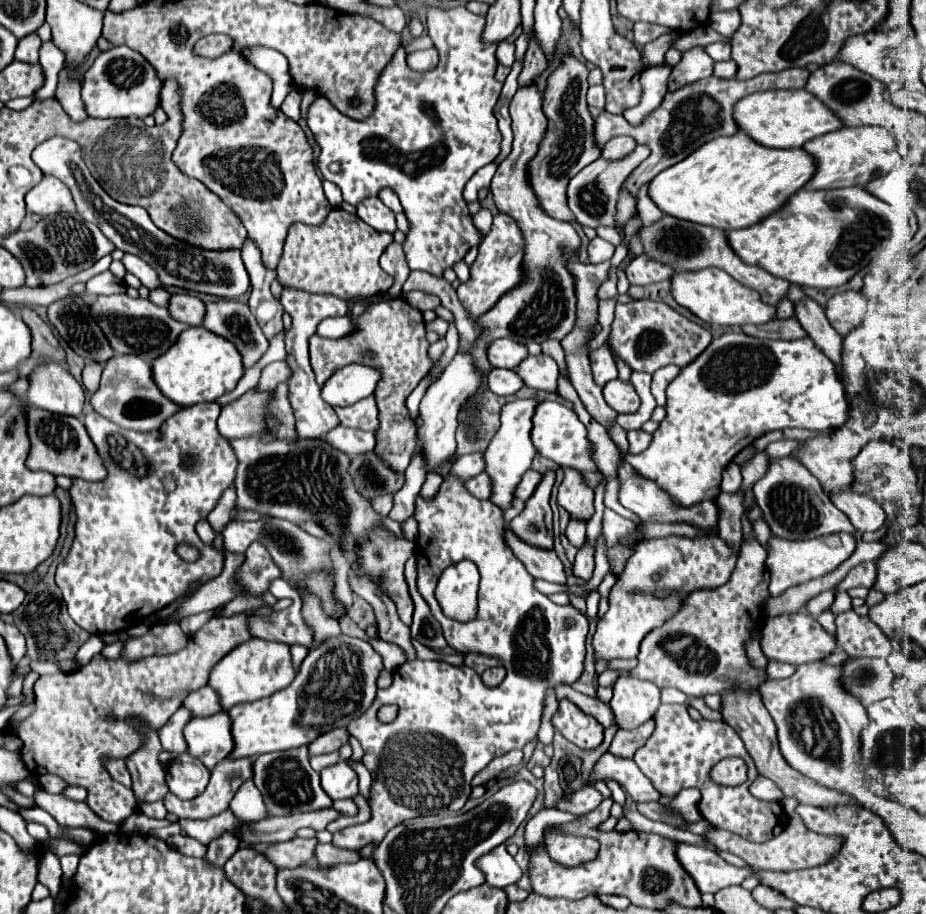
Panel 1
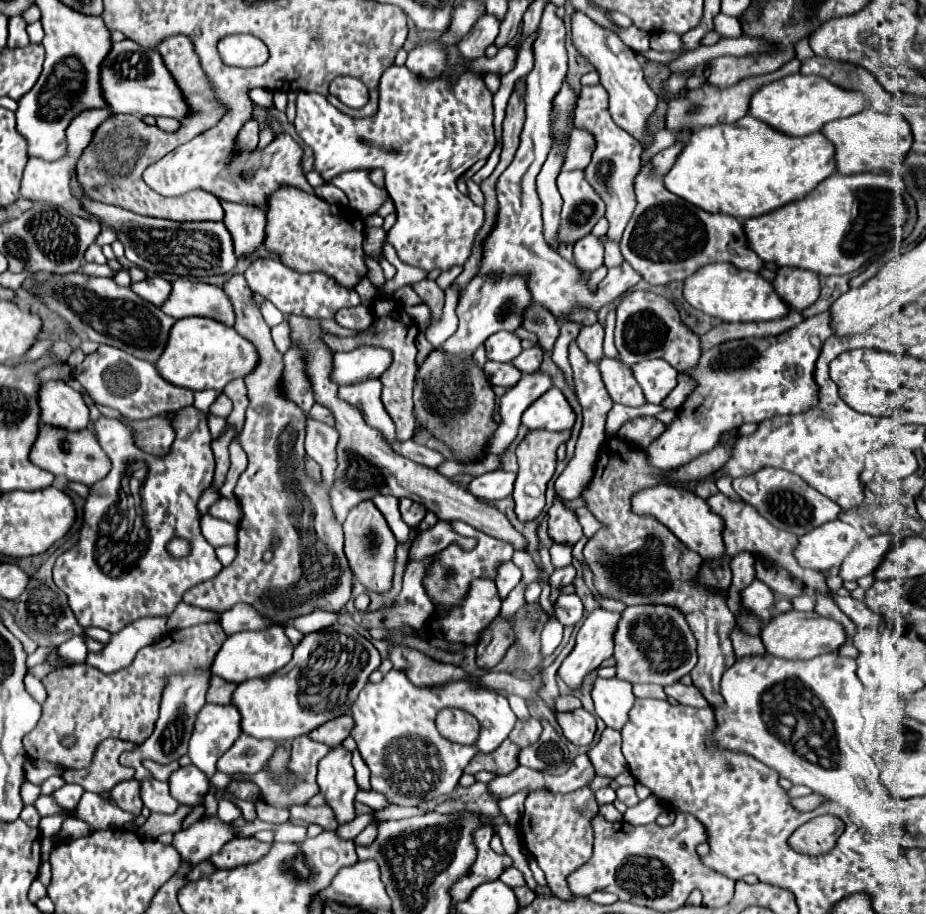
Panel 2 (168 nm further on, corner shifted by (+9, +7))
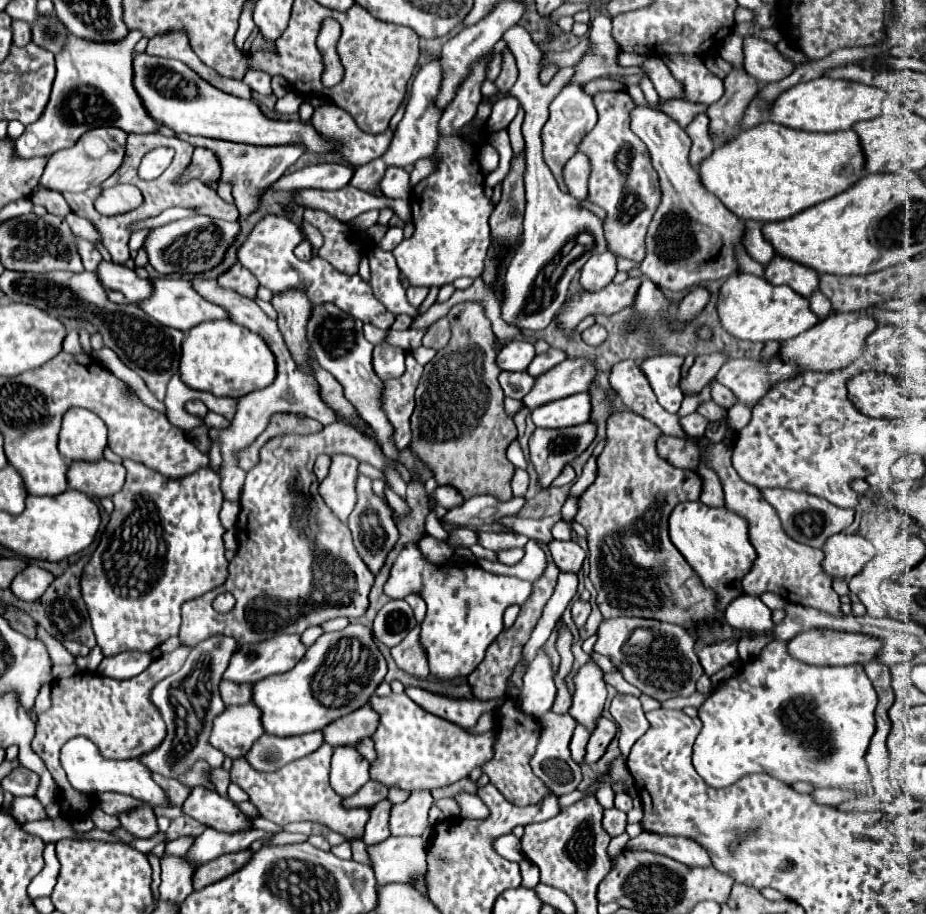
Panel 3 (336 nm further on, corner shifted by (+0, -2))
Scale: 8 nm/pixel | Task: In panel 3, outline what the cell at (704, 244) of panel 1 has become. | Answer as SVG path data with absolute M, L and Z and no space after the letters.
M635 105L631 111L631 129L647 145L653 169L661 183L661 203L649 223L645 237L645 259L639 269L657 287L669 291L687 291L695 285L729 277L739 271L735 259L735 243L743 245L745 223L723 207L705 187L701 187L697 171L689 165L689 135L667 113Z

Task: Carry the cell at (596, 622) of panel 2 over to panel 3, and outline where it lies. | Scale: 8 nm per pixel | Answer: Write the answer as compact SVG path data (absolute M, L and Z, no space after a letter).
M593 657L573 675L573 687L573 705L569 713L591 731L593 721L601 717L607 697L603 671Z

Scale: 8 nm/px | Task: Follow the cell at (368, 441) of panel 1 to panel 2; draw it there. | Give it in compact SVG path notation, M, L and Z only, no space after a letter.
M314 404L308 414L310 414L310 418L316 418L318 422L328 422L328 426L334 426L334 418L332 418L330 410L326 410L326 408L320 406L320 404Z

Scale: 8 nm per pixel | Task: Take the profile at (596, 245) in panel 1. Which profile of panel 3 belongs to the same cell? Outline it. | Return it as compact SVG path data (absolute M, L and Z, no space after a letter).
M611 253L593 255L581 269L581 287L585 291L599 291L609 285L617 273L615 257Z

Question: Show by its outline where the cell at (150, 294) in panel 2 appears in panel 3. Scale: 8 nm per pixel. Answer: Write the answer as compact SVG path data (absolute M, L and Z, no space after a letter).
M117 263L99 265L99 279L109 291L121 291L129 303L139 303L153 295L153 283L149 279L139 279L133 269Z

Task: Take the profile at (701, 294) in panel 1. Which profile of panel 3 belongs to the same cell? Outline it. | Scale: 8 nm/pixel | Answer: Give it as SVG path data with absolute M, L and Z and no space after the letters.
M749 273L731 275L719 289L717 313L725 331L743 341L767 343L767 341L787 341L817 323L815 313L809 309L809 301L797 295L791 287L771 285L763 277Z

